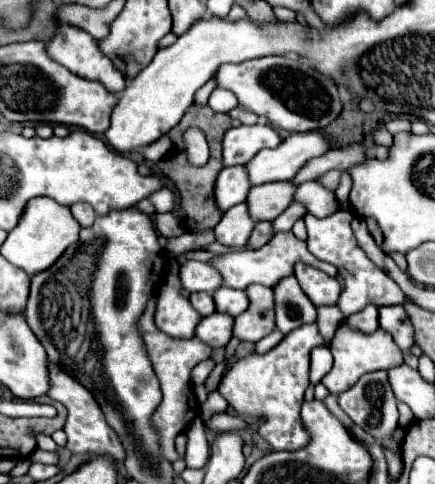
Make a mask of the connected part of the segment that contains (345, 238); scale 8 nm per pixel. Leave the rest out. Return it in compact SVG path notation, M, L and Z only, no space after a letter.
M339 209L337 213L329 215L329 217L315 217L315 215L305 215L305 223L307 223L307 247L309 251L319 257L321 261L329 261L331 265L337 267L339 275L345 281L345 291L341 293L337 305L341 307L343 315L351 315L361 311L365 305L375 305L375 307L383 307L383 305L401 305L405 301L409 301L403 291L399 289L399 285L387 275L383 273L379 267L375 267L375 263L371 263L371 259L367 259L365 251L359 247L353 231L351 231L351 219L353 213L351 211L343 211Z

